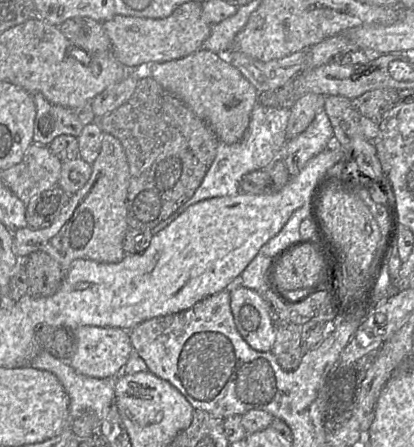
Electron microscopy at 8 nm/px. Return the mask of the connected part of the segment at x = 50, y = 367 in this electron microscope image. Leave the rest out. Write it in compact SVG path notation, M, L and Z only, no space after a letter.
M43 349L31 361L30 366L56 375L69 397L72 420L85 410L93 410L102 424L111 406L115 404L118 376L100 379L80 374L68 361L59 359Z

